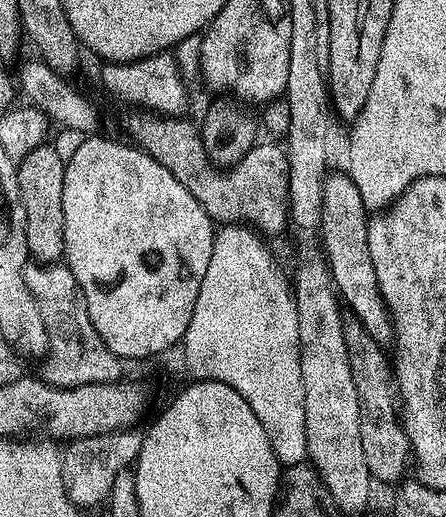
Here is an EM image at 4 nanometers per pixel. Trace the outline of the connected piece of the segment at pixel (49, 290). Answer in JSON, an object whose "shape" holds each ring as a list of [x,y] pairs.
{"shape":[[[30,260],[24,268],[23,280],[30,290],[46,326],[48,354],[43,357],[39,375],[55,388],[73,388],[83,384],[110,384],[121,379],[121,357],[115,356],[102,342],[90,322],[89,308],[78,280],[62,262],[42,264]]]}

